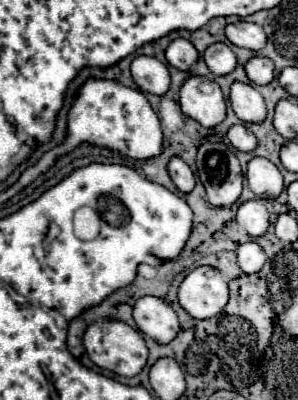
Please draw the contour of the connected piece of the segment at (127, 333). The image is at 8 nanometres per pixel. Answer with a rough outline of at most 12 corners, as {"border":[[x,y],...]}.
{"border":[[122,321],[84,333],[88,357],[120,377],[148,361],[142,335]]}

